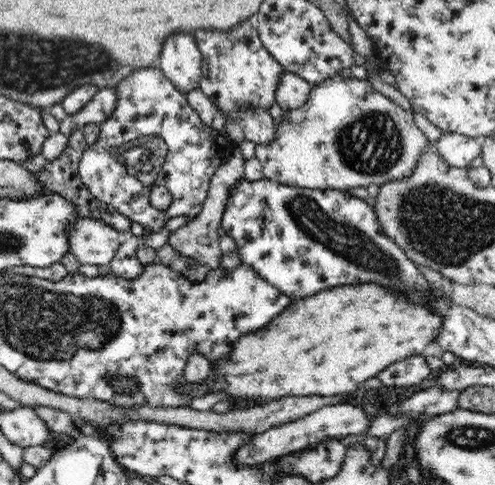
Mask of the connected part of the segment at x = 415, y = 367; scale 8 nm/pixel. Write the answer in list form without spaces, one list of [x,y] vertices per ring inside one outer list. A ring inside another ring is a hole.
[[[411,356],[390,364],[377,378],[384,387],[407,388],[426,380],[432,370],[426,365],[425,357]]]

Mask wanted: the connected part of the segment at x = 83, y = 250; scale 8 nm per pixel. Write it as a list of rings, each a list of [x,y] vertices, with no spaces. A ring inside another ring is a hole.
[[[76,218],[68,224],[70,250],[80,264],[109,267],[121,245],[118,231],[98,219]]]

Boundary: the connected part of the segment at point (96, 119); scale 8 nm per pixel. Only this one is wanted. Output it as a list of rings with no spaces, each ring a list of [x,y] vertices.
[[[104,87],[78,112],[68,115],[60,123],[59,132],[68,134],[72,129],[82,129],[88,124],[102,124],[116,108],[115,87]]]

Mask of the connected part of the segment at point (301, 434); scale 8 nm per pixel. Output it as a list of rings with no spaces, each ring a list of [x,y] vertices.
[[[348,403],[323,407],[299,420],[283,424],[280,427],[270,428],[264,433],[255,434],[246,446],[236,450],[233,457],[240,466],[260,465],[266,460],[270,461],[278,456],[286,456],[292,452],[315,448],[320,442],[324,443],[327,439],[340,439],[349,435],[360,435],[368,432],[370,422],[369,416],[363,408]]]

